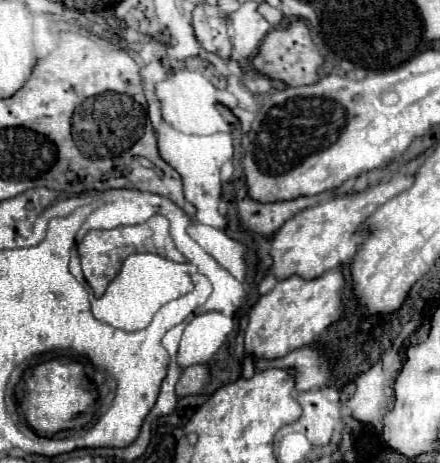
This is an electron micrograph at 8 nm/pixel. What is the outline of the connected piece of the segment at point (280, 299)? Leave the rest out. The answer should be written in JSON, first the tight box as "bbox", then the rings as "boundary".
{"bbox":[245,270,343,360],"boundary":[[[329,270],[315,280],[303,280],[299,276],[279,280],[275,288],[261,296],[249,312],[249,324],[245,328],[245,354],[273,360],[317,342],[319,336],[341,316],[339,290],[343,282],[343,274],[337,270]]]}

